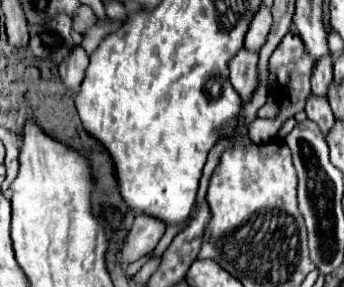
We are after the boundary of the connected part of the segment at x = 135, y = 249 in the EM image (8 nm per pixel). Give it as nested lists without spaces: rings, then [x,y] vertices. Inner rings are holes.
[[[140,213],[132,225],[132,233],[128,233],[128,243],[122,247],[122,251],[118,255],[118,263],[126,265],[126,263],[132,263],[132,261],[140,259],[142,255],[154,251],[154,247],[162,239],[164,231],[166,231],[164,221],[150,217],[146,213]]]

